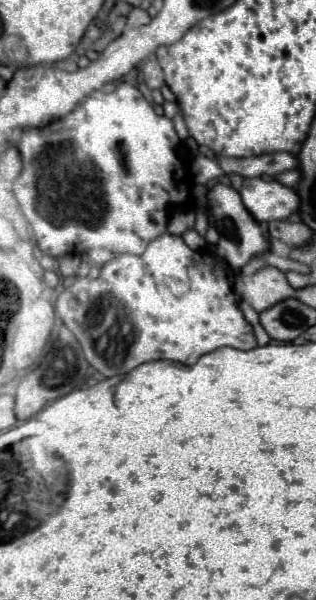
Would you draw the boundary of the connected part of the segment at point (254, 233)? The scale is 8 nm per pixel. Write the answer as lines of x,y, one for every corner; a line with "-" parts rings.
217,184
209,192
209,210
211,210
211,224
219,230
219,236
221,236
217,242
217,252
229,264
231,270
241,270
253,256
269,250
269,242
261,230
261,224
243,206
241,194
235,188

